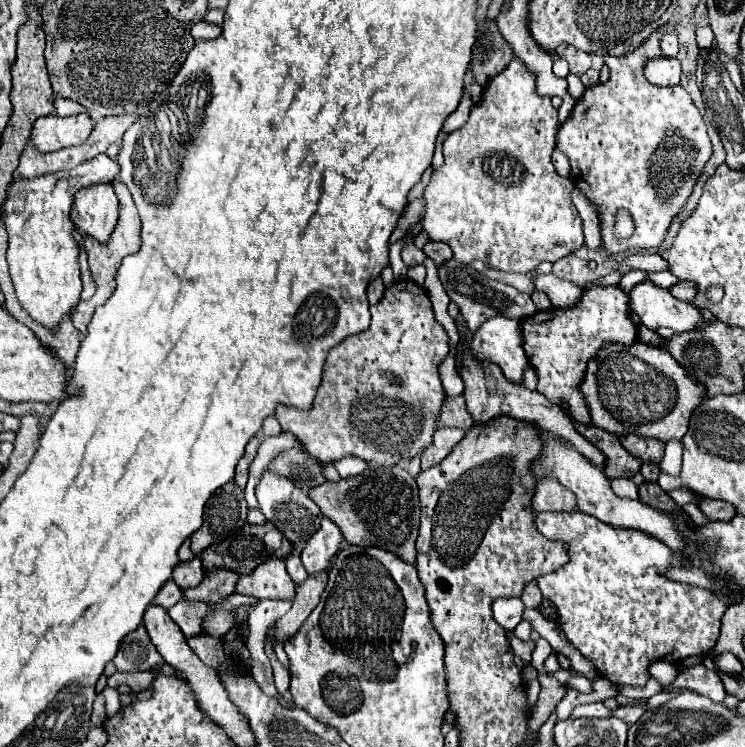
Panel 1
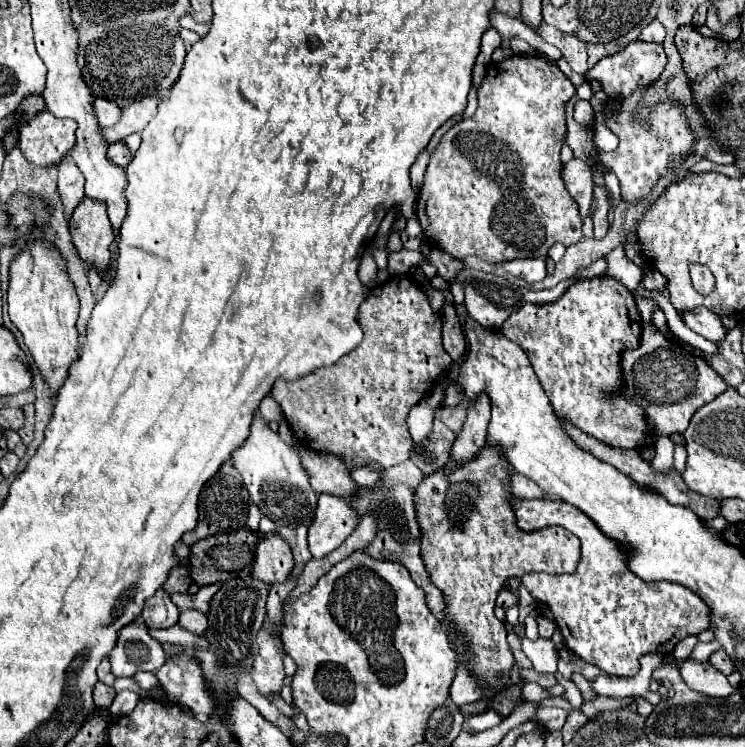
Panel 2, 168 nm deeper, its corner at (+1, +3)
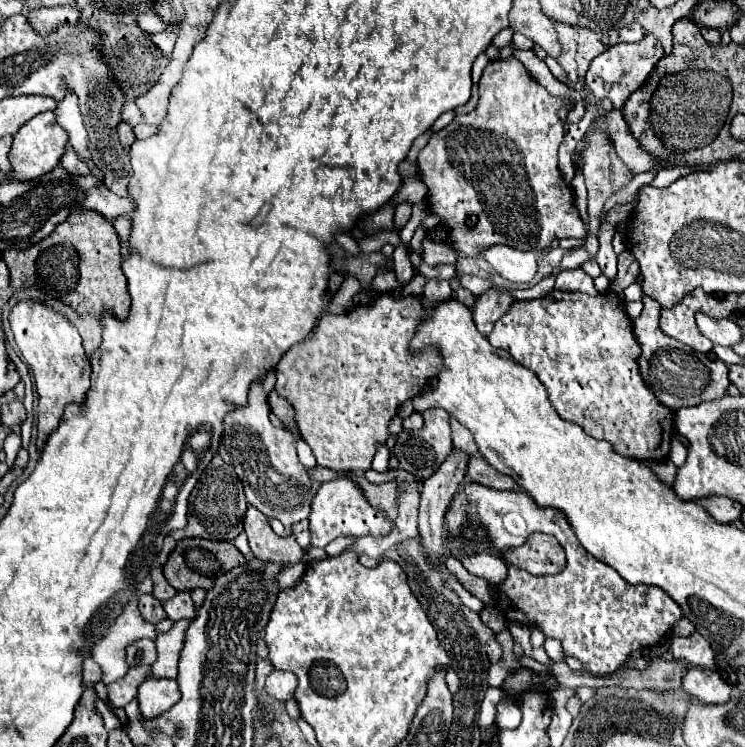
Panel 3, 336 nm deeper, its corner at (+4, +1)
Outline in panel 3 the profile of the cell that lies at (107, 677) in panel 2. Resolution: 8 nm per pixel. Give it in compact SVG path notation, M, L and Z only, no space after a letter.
M85 658L83 662L83 682L85 686L93 686L95 682L101 682L101 668L97 666L97 662L93 662L93 658Z

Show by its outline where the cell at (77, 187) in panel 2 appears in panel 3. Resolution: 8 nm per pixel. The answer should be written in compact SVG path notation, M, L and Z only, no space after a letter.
M67 150L61 158L61 166L65 170L69 170L71 174L89 174L89 168L85 166L85 162L77 160L77 154L73 154L73 150Z

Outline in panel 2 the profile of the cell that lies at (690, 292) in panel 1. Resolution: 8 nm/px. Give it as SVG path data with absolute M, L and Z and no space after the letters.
M644 268L642 286L646 286L648 290L664 290L664 276L660 272L656 272L654 268L650 268L650 270Z

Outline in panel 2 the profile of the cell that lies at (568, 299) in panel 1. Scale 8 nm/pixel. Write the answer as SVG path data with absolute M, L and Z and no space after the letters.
M526 258L526 260L506 260L500 264L508 274L522 278L524 282L540 282L546 276L544 258Z

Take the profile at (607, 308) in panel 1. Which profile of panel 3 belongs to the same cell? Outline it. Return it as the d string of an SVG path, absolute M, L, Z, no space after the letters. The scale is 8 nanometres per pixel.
M551 290L547 296L543 298L537 298L537 300L521 300L521 302L515 302L509 312L497 320L493 332L487 336L489 342L495 346L495 348L503 348L507 350L519 364L527 366L529 370L533 370L537 374L537 378L541 380L541 384L545 386L547 394L549 394L549 400L553 404L553 408L557 410L557 414L563 418L563 420L569 420L581 428L585 428L585 434L597 438L597 440L607 440L613 450L617 450L617 454L623 454L623 456L629 456L629 458L635 458L635 460L667 460L669 458L669 444L671 444L671 436L675 434L675 428L673 428L673 414L671 410L667 410L665 406L661 406L655 398L655 394L645 386L645 382L641 380L641 374L639 374L639 366L637 366L637 358L641 354L639 350L639 342L635 340L633 336L633 320L627 316L625 312L625 304L623 300L613 292L613 290L607 290L607 292L601 292L597 296L587 296L583 292L563 292L563 290Z

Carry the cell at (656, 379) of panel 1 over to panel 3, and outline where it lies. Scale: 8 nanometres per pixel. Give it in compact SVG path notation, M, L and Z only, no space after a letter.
M645 296L643 304L645 304L645 308L643 308L641 316L635 318L635 322L633 322L633 332L641 346L641 356L637 362L639 362L639 372L643 376L643 382L655 392L657 400L661 400L661 404L665 408L669 408L671 412L677 412L677 408L697 406L705 400L721 398L723 394L727 394L727 386L729 386L727 364L717 358L711 360L711 356L707 356L707 354L697 354L697 368L693 368L695 358L691 356L691 352L687 352L681 342L669 338L667 334L661 334L659 302Z

